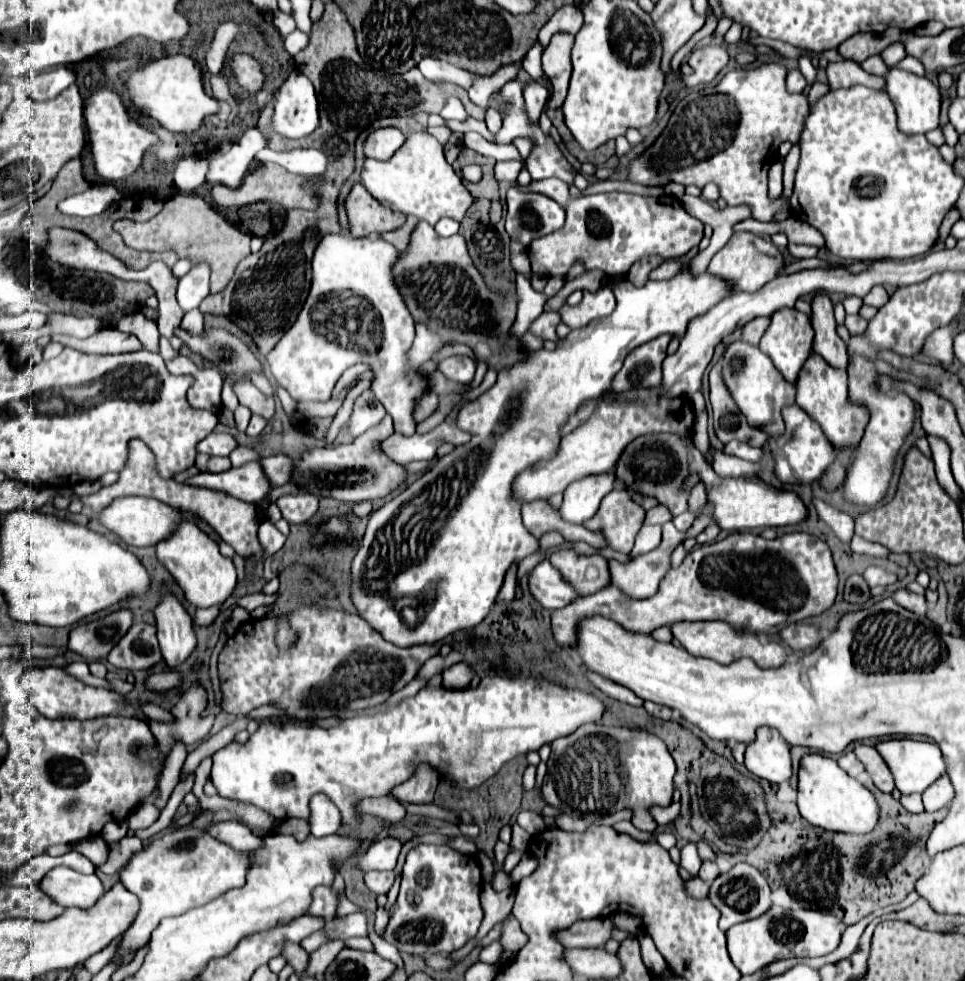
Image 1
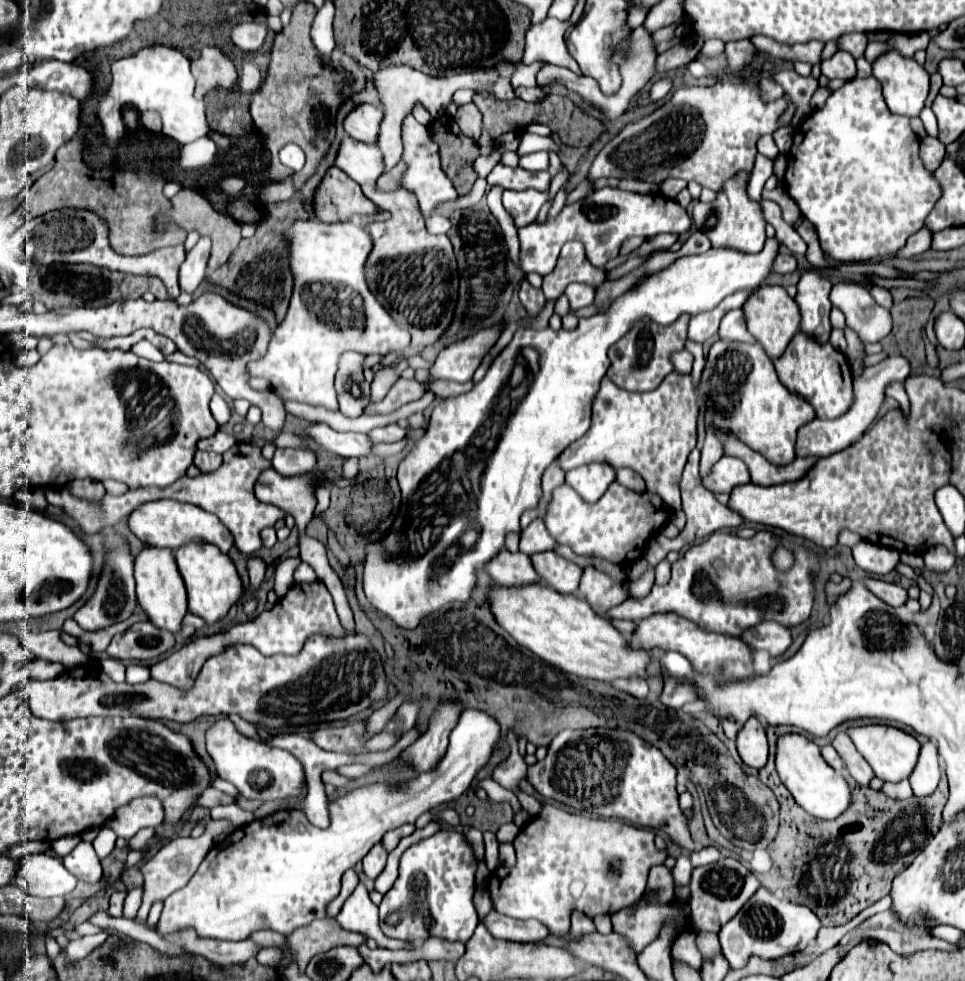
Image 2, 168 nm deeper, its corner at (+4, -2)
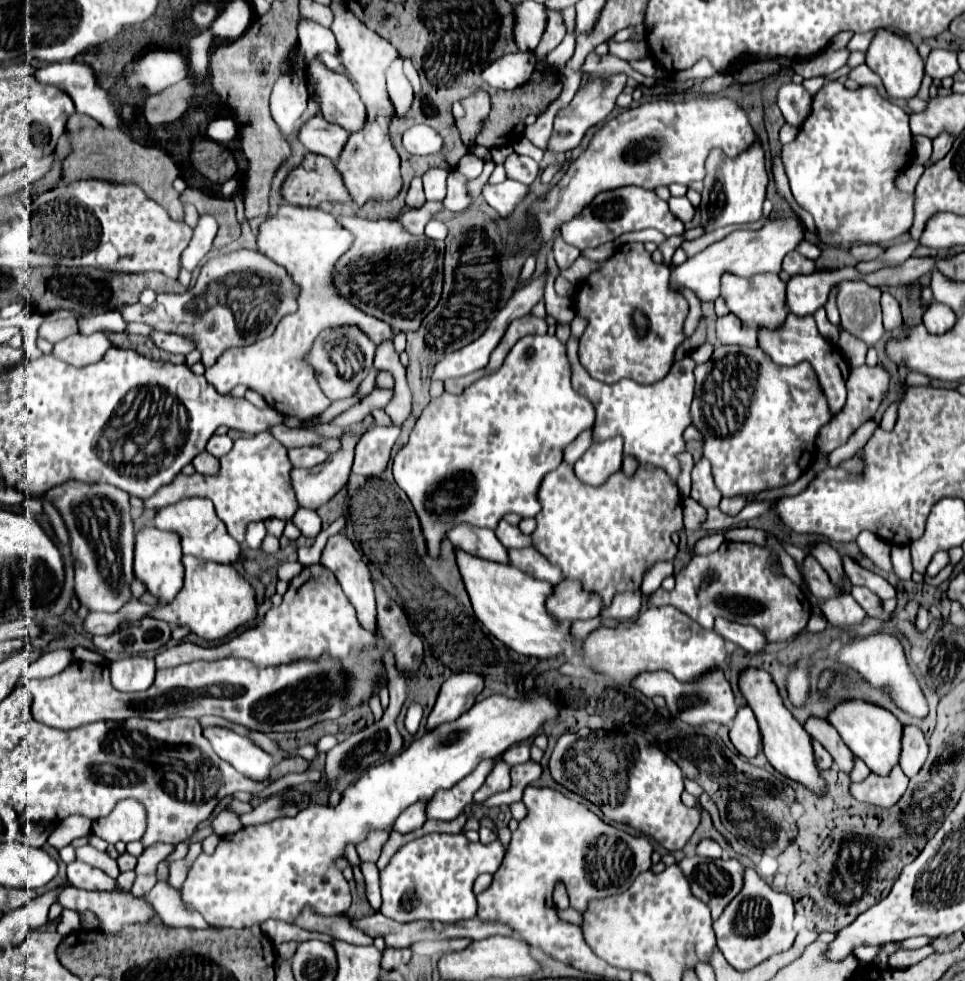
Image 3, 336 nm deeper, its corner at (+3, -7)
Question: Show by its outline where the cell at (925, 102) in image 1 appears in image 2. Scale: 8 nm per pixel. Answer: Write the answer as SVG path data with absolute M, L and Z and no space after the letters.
M887 50L873 62L873 76L881 82L883 96L891 112L903 114L907 118L919 116L929 92L929 74L921 64L917 64L913 58L901 56L897 50Z

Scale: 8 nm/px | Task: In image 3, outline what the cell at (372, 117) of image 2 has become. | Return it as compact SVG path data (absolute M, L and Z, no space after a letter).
M312 59L308 77L316 83L318 103L326 121L344 127L348 133L364 129L368 113L356 87L346 75L328 71L318 59Z

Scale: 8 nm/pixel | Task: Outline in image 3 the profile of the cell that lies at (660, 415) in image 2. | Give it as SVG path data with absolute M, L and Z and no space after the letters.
M570 337L568 343L568 357L570 357L570 363L574 367L574 375L572 375L572 385L582 393L586 395L594 409L596 409L596 423L594 423L594 443L602 443L606 439L612 439L612 437L622 437L624 439L624 455L632 455L636 457L638 465L652 465L652 467L658 467L658 469L664 469L670 477L672 477L672 483L676 485L678 483L678 475L680 475L680 461L678 461L678 455L686 451L686 441L684 441L684 431L686 427L692 423L692 417L690 417L690 403L692 403L692 397L694 397L694 367L696 363L690 359L690 357L684 357L680 361L676 361L670 369L670 373L660 379L658 383L652 383L652 385L638 385L636 381L632 379L622 379L620 383L614 383L614 385L606 385L606 383L600 383L596 379L592 379L584 367L578 363L578 339L576 337Z

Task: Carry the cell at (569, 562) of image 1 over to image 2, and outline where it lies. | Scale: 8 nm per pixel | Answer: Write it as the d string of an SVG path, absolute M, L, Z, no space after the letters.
M551 550L533 554L531 562L535 566L535 572L541 576L541 580L547 586L551 586L553 590L557 590L561 594L577 592L579 578L581 578L581 572L583 572L583 568L579 568L577 564L557 556Z

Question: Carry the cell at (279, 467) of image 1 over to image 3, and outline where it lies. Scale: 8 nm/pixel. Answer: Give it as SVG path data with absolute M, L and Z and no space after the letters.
M294 447L294 449L288 449L288 457L294 467L310 469L318 463L324 463L324 459L328 459L328 453L324 453L318 447Z

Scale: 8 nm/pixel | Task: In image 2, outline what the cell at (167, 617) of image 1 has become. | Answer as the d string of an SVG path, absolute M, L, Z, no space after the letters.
M145 546L135 558L135 580L137 580L137 600L139 606L149 614L151 622L173 634L179 632L181 620L187 612L187 594L183 578L177 570L177 562L171 548Z

